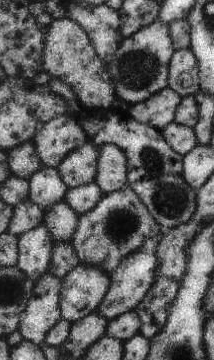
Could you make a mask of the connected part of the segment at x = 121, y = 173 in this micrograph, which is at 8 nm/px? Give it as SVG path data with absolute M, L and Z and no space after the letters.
M114 143L102 147L97 183L106 195L127 190L130 187L127 153Z

